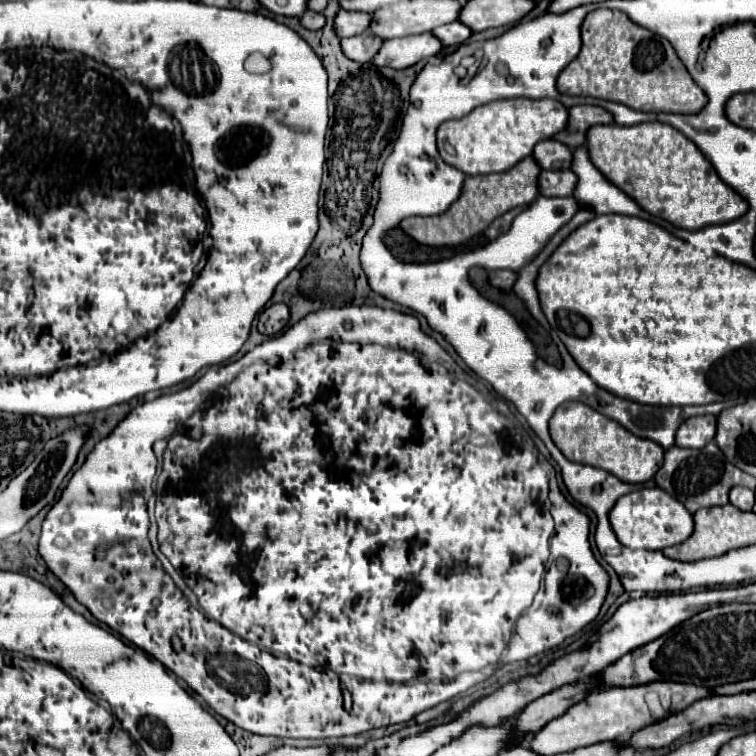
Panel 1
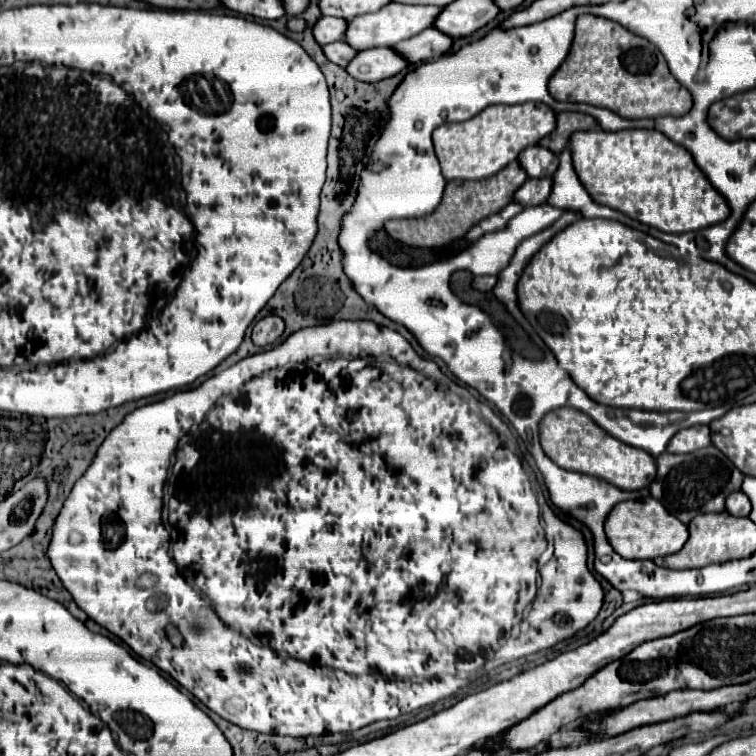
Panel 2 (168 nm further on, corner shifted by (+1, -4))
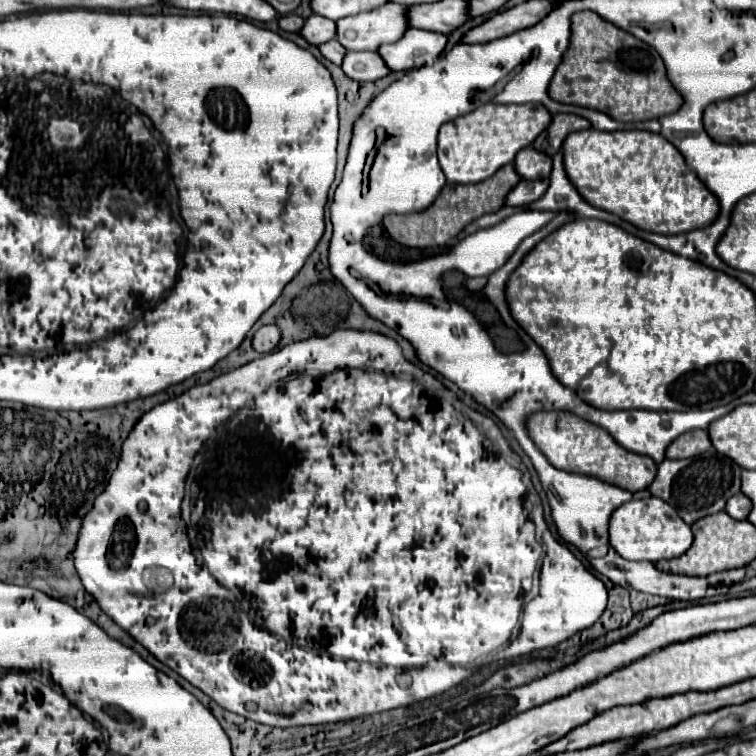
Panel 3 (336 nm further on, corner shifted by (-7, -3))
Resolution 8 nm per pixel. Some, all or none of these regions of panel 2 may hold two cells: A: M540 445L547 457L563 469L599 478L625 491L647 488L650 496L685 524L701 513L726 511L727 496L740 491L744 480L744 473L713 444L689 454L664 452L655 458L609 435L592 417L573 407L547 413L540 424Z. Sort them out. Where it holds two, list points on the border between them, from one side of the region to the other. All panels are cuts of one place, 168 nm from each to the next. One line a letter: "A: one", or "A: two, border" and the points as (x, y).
A: two, border (656, 458), (656, 474), (647, 488)

